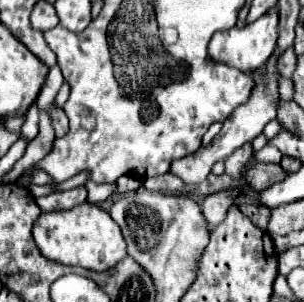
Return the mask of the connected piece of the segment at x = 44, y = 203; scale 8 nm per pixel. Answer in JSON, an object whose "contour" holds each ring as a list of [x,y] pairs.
{"contour":[[[75,187],[69,191],[57,191],[51,195],[35,197],[35,203],[47,211],[47,209],[71,209],[75,205],[81,205],[87,201],[87,189],[85,187]]]}

